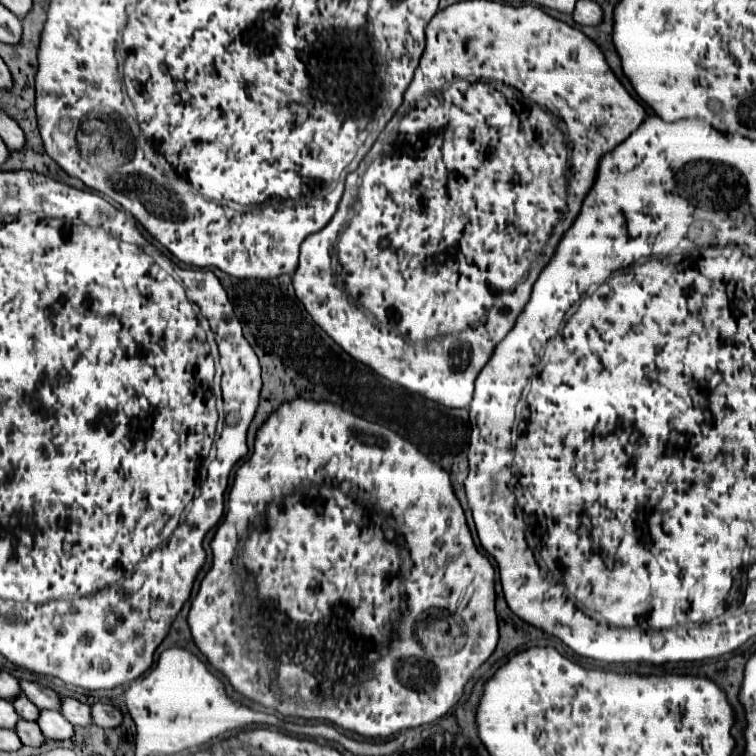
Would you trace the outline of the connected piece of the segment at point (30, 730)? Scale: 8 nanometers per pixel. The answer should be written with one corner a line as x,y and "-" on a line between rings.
21,719
21,725
17,725
17,735
21,737
21,741
25,745
31,745
31,747
41,747
45,743
45,737
39,729
39,725
33,725
31,721
23,721

